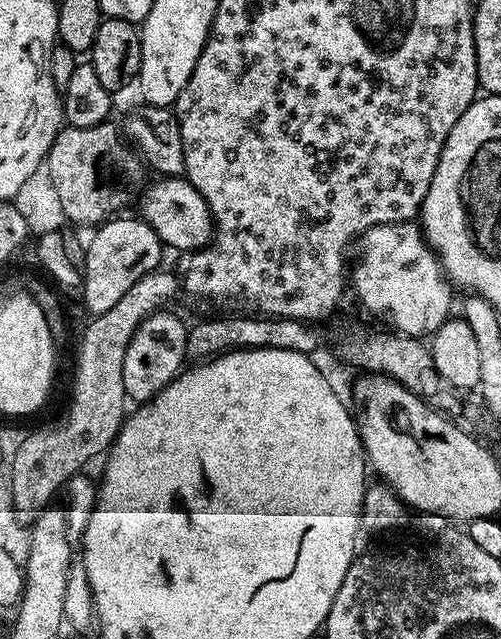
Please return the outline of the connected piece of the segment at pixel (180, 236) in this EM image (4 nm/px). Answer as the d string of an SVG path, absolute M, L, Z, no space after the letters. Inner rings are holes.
M182 176L158 178L153 184L154 181L140 197L141 219L146 220L152 230L156 230L167 249L175 248L178 252L193 254L199 248L205 248L214 234L214 219L210 216L208 202L204 202L196 186L192 186L189 180Z

